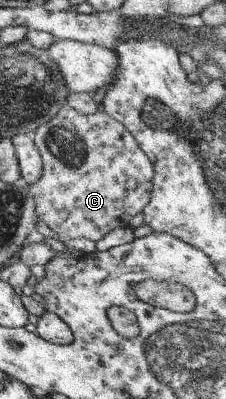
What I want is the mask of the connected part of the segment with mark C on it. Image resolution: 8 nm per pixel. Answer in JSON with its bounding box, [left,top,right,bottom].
[27,104,152,243]

